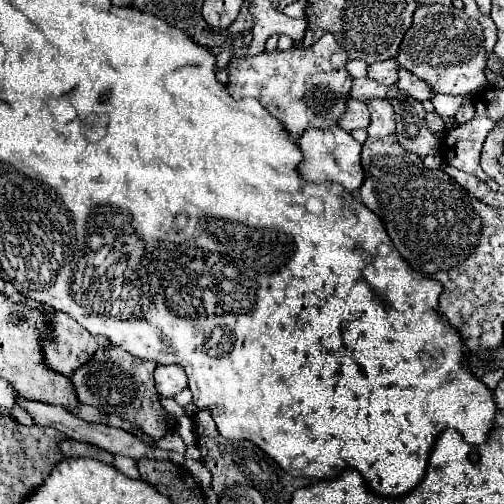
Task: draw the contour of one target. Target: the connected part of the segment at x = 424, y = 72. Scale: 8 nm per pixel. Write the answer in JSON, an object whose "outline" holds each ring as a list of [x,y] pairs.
{"outline":[[[423,4],[413,14],[413,24],[399,46],[401,68],[423,78],[439,94],[475,94],[485,88],[487,54],[483,48],[483,26],[463,10],[443,4]]]}

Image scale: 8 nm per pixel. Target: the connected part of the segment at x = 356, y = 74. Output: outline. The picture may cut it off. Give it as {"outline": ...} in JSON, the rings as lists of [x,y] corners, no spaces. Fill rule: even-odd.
{"outline":[[[349,60],[347,62],[347,70],[353,78],[365,78],[367,76],[367,62],[359,62],[359,60]]]}

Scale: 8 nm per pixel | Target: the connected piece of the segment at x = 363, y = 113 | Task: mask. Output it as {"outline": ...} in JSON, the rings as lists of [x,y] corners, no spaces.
{"outline":[[[349,98],[347,100],[347,110],[343,114],[343,118],[339,120],[339,126],[347,132],[355,130],[355,128],[367,128],[369,126],[369,108],[365,102]]]}

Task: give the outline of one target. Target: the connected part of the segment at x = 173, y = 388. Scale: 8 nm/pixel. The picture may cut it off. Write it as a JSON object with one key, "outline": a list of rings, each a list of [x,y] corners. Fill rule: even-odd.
{"outline":[[[157,366],[155,368],[155,388],[159,392],[159,396],[175,396],[177,392],[181,392],[187,386],[187,376],[183,372],[181,366]]]}

